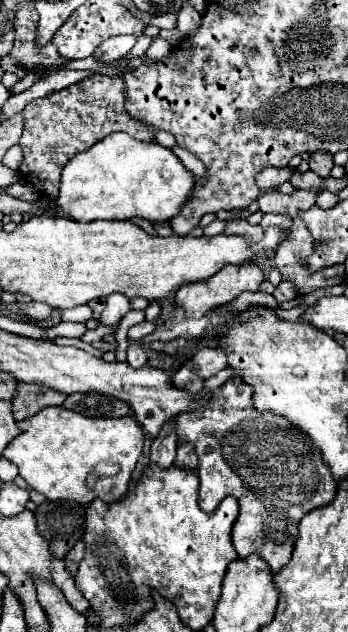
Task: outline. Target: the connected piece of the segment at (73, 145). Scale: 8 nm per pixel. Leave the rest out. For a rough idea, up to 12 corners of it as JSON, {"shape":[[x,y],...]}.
{"shape":[[91,75],[25,109],[23,181],[51,201],[61,169],[113,131],[125,111],[119,75]]}

